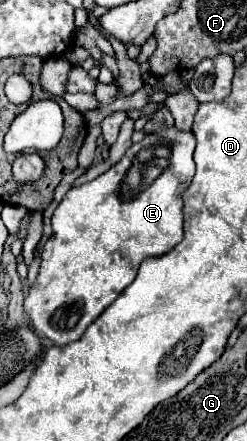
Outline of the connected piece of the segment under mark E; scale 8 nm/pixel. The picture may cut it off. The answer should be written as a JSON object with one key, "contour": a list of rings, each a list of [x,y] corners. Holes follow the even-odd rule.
{"contour":[[[161,128],[155,134],[147,136],[143,142],[133,144],[121,162],[115,164],[115,168],[109,168],[105,174],[97,176],[95,180],[71,188],[65,198],[59,202],[51,216],[53,236],[43,246],[43,260],[39,268],[39,276],[35,284],[29,288],[29,294],[25,298],[25,310],[31,318],[31,324],[37,332],[41,332],[51,344],[65,346],[69,342],[75,342],[83,336],[85,328],[131,284],[137,276],[137,268],[145,258],[151,256],[163,256],[169,252],[175,244],[183,238],[183,194],[187,186],[191,184],[191,178],[195,174],[195,162],[193,162],[193,150],[195,150],[195,136],[191,132],[181,132],[177,128]],[[149,146],[167,146],[171,150],[169,166],[159,174],[159,178],[145,188],[137,198],[131,198],[127,202],[121,200],[121,182],[127,174],[127,170],[133,164],[133,158]]]}

